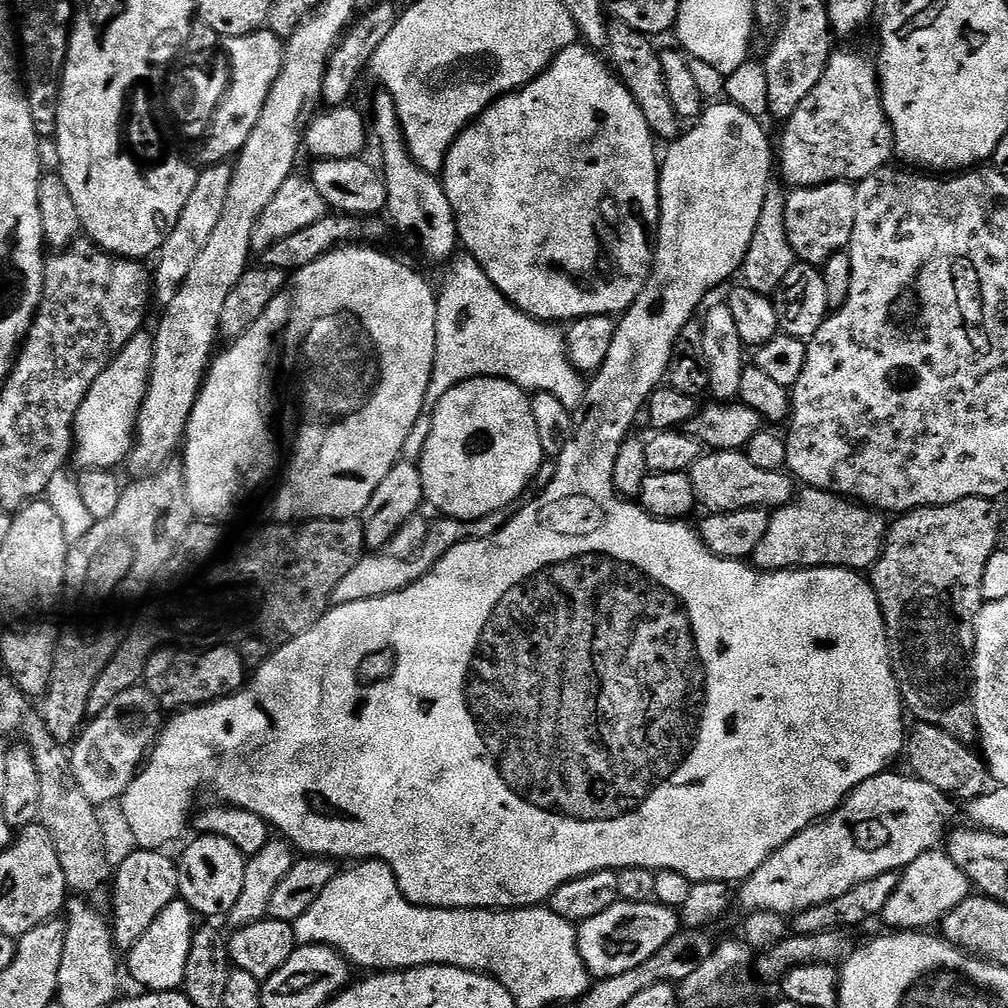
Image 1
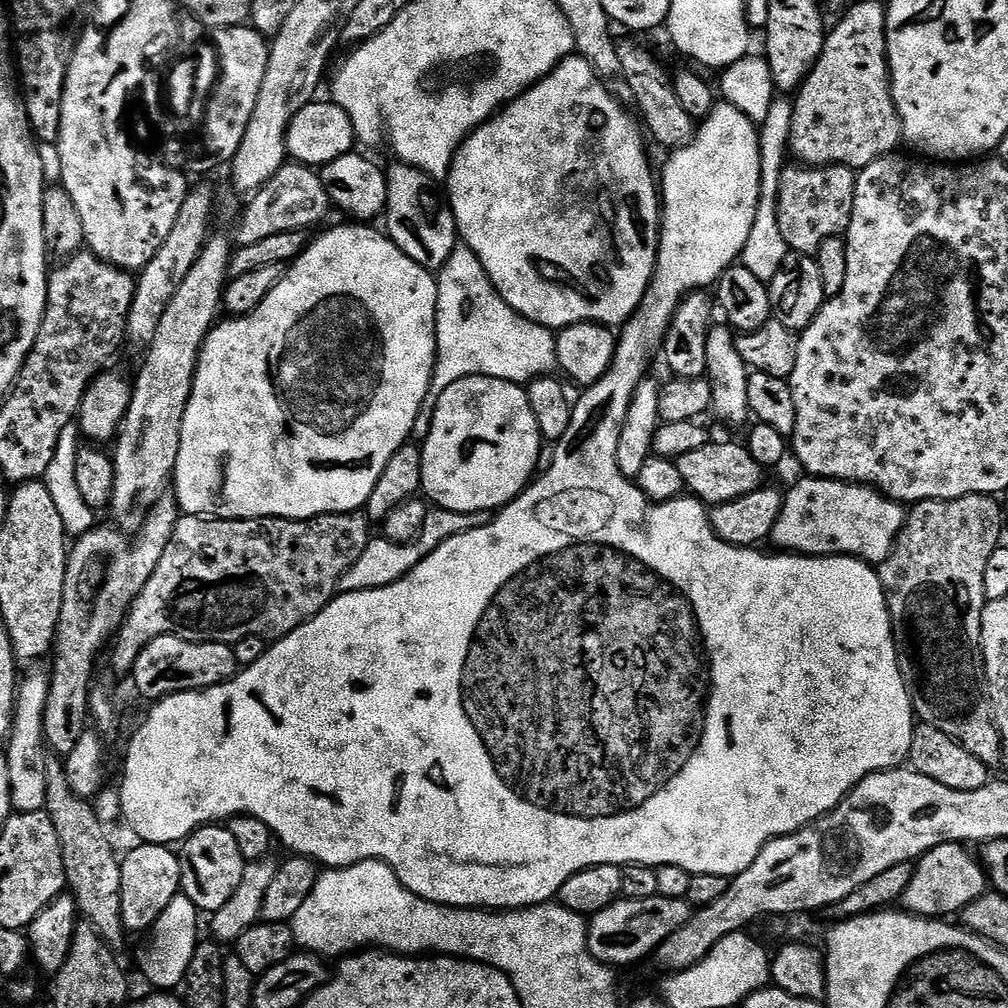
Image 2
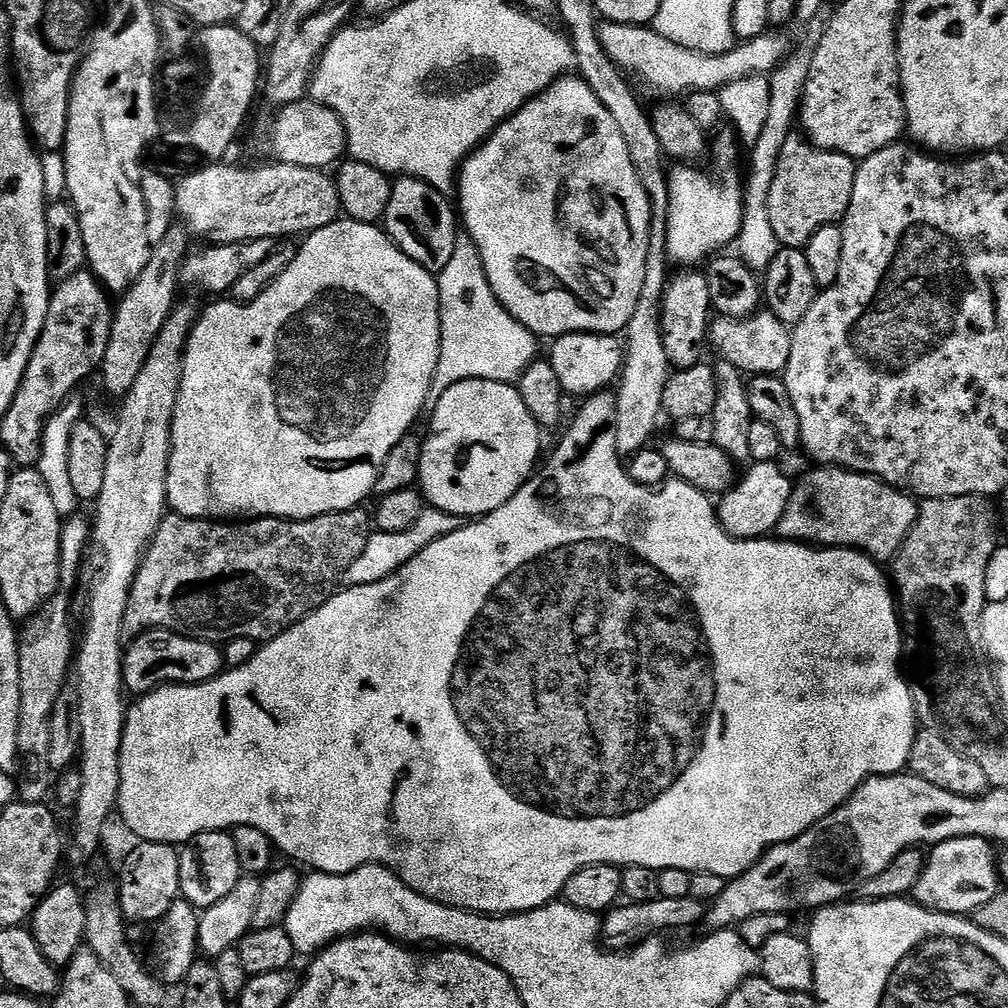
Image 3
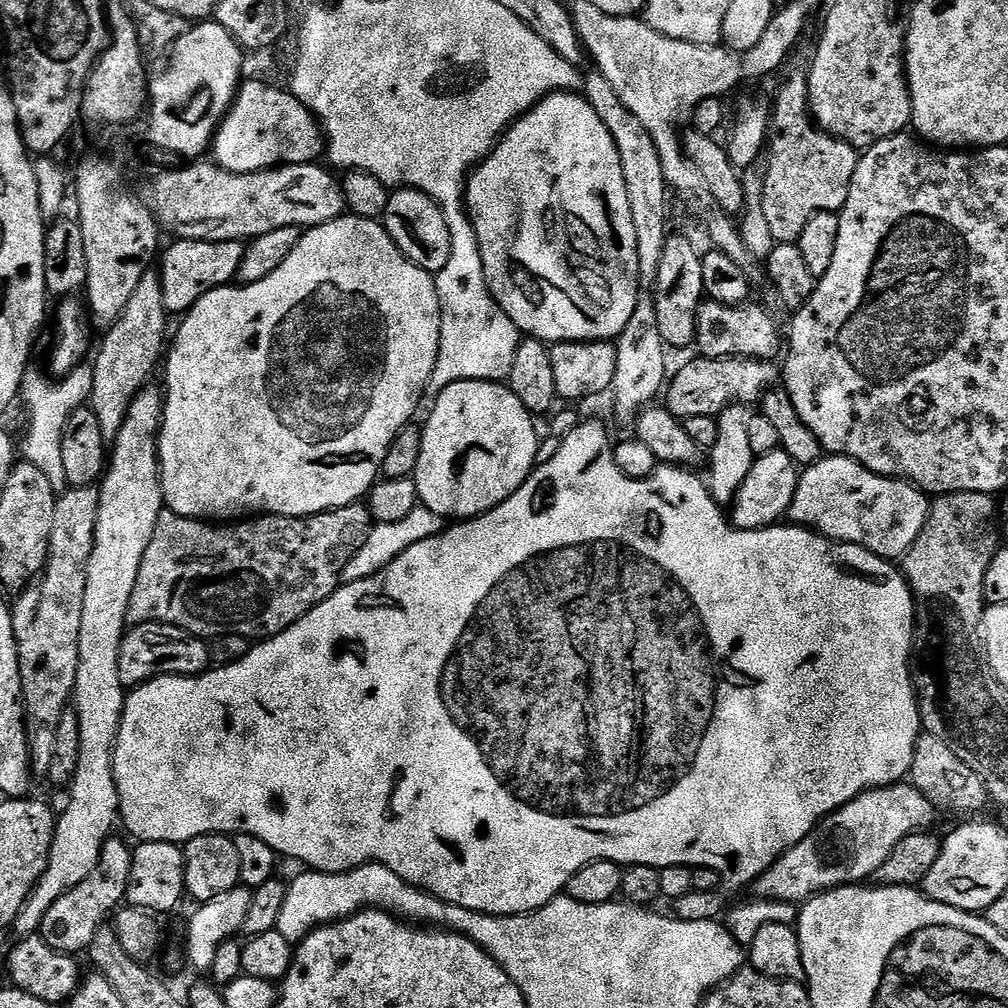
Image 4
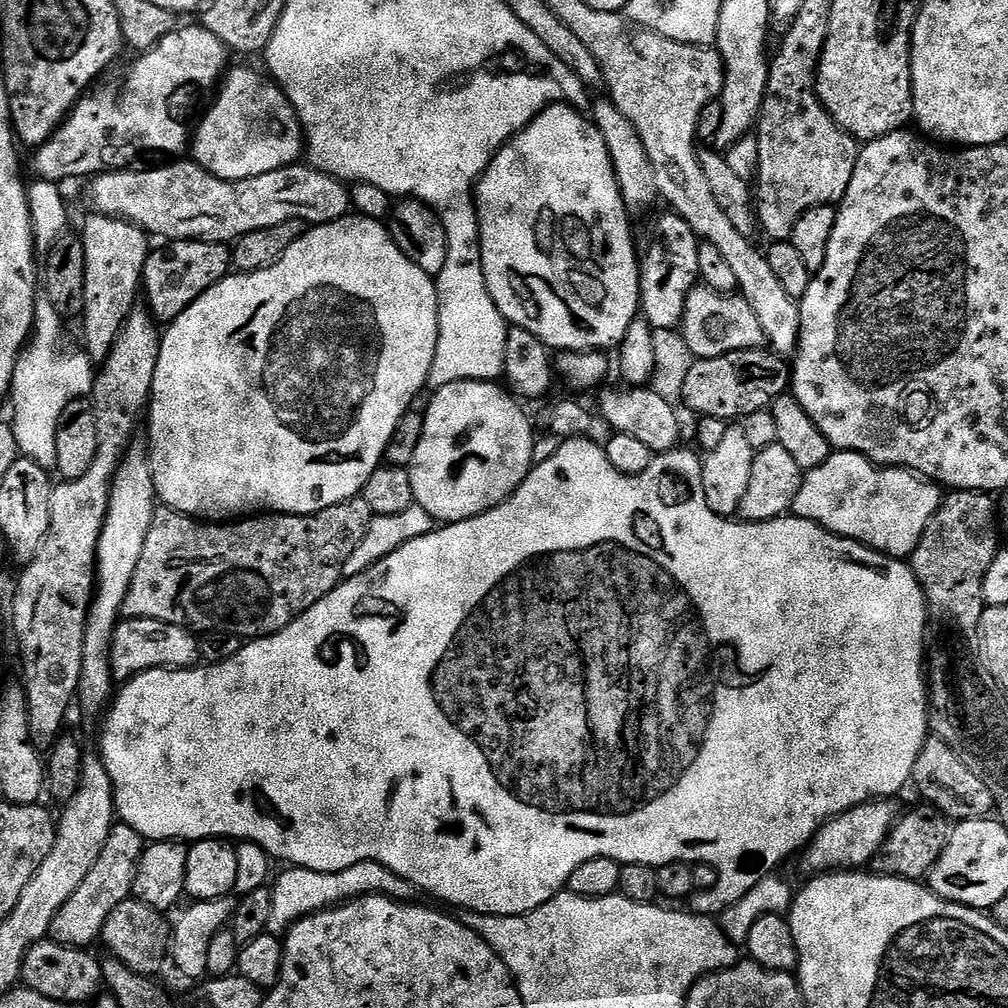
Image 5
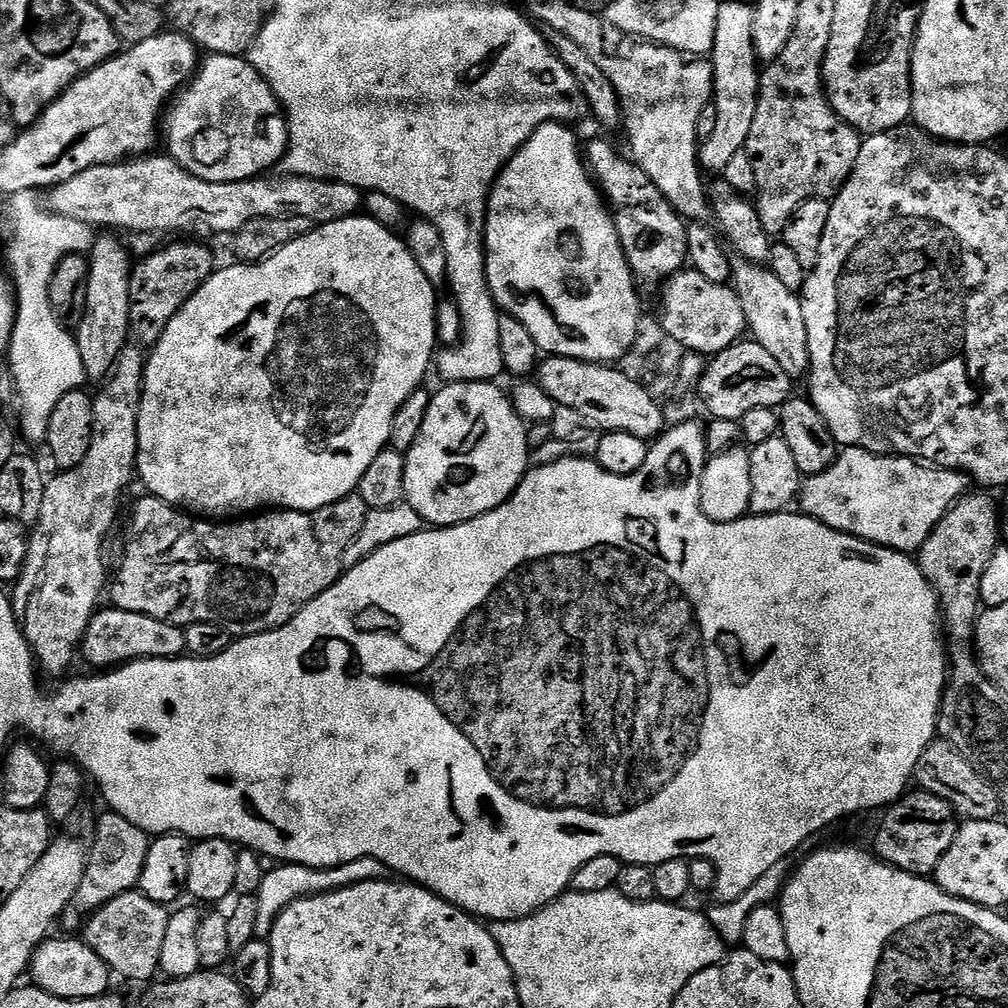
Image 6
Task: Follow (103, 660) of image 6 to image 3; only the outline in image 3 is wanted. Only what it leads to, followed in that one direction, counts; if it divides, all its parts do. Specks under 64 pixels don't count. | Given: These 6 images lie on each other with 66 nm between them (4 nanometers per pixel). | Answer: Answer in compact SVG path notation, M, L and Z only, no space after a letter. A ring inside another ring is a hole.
M154 628L135 637L127 645L124 654L124 686L133 697L146 696L156 688L167 688L169 684L201 684L212 680L225 671L224 653L209 640L193 640L190 636L180 636L176 632L168 632L165 628Z

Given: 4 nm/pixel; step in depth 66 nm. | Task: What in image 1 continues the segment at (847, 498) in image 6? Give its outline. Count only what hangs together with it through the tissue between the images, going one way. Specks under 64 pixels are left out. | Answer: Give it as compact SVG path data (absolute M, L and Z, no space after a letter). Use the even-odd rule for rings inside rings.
M810 487L800 491L791 504L771 513L772 521L750 557L751 563L762 572L786 572L798 567L871 569L884 549L885 517L835 492Z

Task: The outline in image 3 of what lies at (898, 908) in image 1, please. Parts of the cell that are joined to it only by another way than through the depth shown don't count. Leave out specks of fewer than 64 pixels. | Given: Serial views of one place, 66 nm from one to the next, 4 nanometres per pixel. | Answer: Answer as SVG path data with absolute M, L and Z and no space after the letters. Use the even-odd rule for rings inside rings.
M977 836L954 838L935 845L927 853L922 878L914 893L915 903L930 912L945 912L951 916L967 917L977 912L990 898L1001 891L997 853L992 853L993 841ZM932 852L932 853L931 853Z

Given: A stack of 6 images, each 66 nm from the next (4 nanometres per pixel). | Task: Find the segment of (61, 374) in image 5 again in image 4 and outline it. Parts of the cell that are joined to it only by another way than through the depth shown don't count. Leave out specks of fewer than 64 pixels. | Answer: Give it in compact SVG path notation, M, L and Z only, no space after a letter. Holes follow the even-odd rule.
M88 366L78 367L69 376L57 380L45 376L29 370L24 373L24 380L20 383L19 399L22 404L24 400L24 408L28 411L28 429L24 432L24 444L22 440L22 456L27 463L38 466L38 470L46 474L52 488L60 490L66 485L66 470L62 466L62 430L66 426L66 418L91 401L94 378Z

